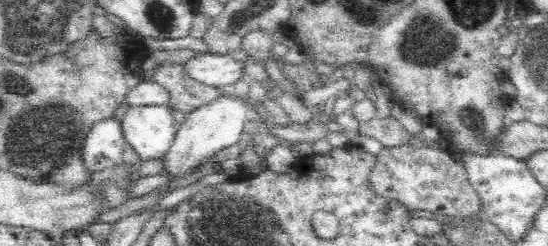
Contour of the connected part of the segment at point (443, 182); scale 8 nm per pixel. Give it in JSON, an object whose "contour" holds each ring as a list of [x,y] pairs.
{"contour":[[[404,143],[396,147],[383,147],[374,157],[374,165],[368,173],[368,190],[374,196],[381,197],[388,203],[400,204],[404,211],[430,211],[448,217],[466,217],[481,211],[478,193],[469,180],[464,160],[443,148],[430,148],[422,145]]]}

